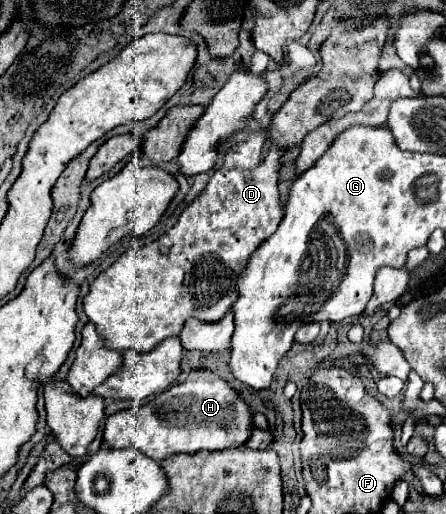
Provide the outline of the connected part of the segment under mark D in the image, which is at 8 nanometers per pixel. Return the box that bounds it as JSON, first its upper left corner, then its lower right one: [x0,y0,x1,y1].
[84,130,282,352]

